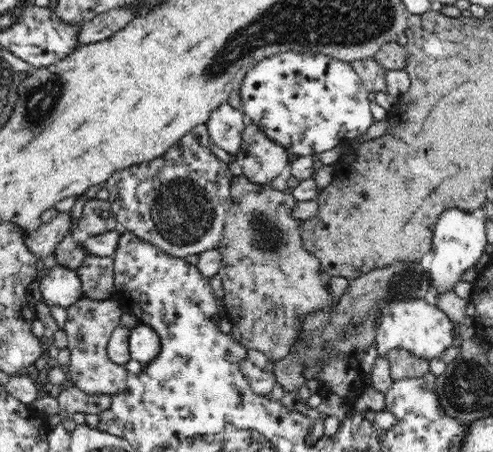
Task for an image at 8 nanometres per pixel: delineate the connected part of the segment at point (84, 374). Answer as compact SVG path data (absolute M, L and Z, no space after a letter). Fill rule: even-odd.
M81 298L66 309L67 321L64 331L68 337L70 351L69 365L65 368L67 380L89 396L112 397L125 391L130 376L123 365L113 363L107 355L106 347L112 331L119 325L122 309L116 299L93 301Z

